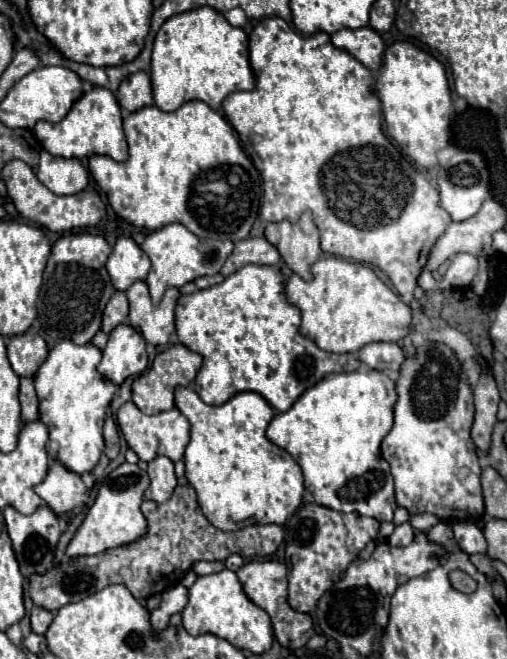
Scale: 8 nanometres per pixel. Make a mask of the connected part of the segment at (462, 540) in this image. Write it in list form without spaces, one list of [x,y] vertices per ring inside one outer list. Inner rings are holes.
[[[455,521],[453,523],[455,541],[461,545],[465,553],[487,553],[487,541],[483,531],[473,521]]]

